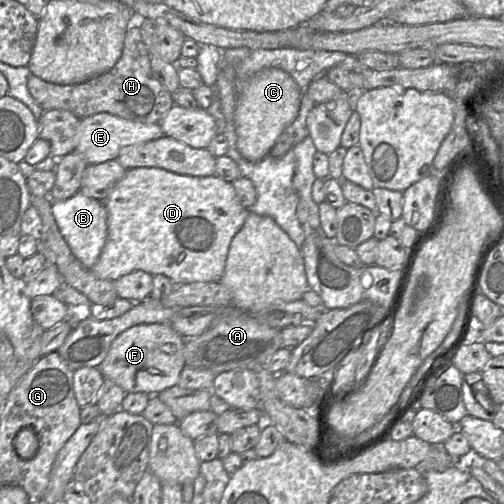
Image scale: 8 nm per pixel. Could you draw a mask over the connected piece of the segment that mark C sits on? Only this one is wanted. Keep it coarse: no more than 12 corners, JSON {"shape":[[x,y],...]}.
{"shape":[[265,68],[236,76],[237,148],[256,162],[297,117],[302,91]]}

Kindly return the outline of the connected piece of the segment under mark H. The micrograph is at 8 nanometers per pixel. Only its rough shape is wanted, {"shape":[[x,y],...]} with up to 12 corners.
{"shape":[[138,24],[107,73],[71,85],[31,73],[44,110],[160,123],[175,105]]}

